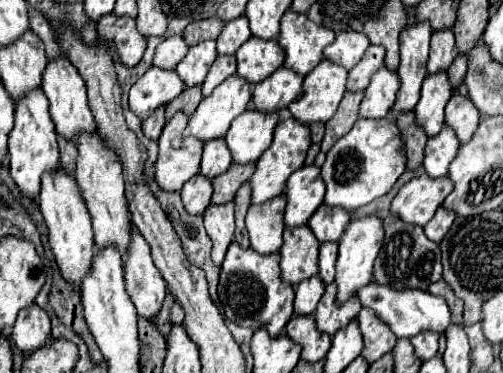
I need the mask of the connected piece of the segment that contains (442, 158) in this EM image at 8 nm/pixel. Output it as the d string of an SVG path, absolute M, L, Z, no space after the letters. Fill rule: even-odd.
M444 126L440 134L428 140L426 154L424 154L424 170L430 178L448 176L448 166L456 158L456 152L460 148L460 142L456 142L456 136L452 128Z

